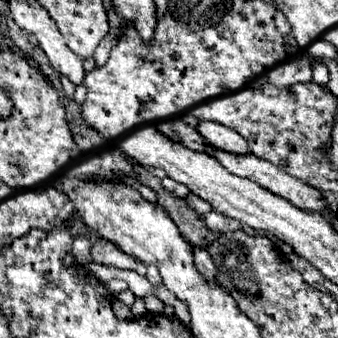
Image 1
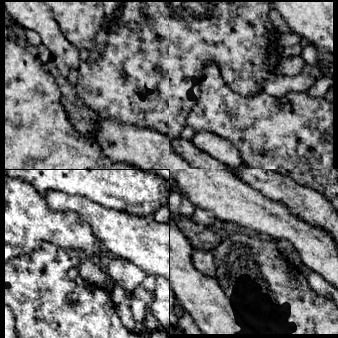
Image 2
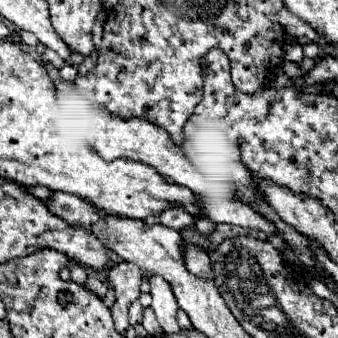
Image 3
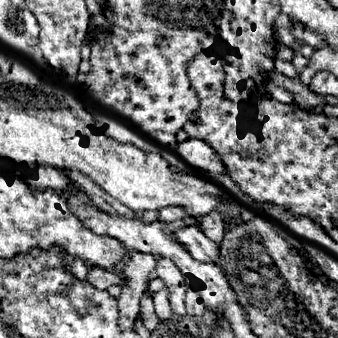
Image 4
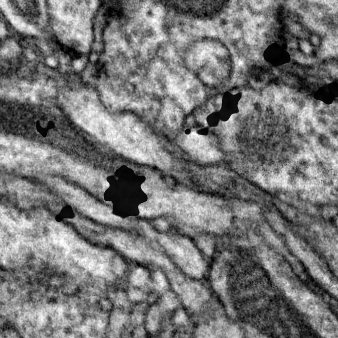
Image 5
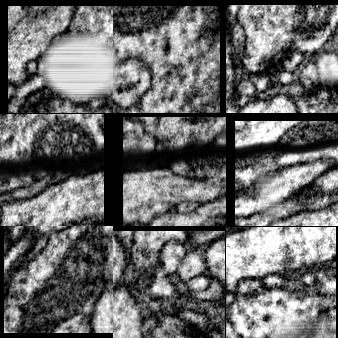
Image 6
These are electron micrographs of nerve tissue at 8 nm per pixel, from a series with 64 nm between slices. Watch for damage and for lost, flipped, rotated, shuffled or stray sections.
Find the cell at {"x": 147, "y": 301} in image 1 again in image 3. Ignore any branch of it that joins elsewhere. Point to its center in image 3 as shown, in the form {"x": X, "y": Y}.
{"x": 164, "y": 301}

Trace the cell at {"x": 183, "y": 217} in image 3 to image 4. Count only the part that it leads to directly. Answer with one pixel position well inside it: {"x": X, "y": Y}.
{"x": 168, "y": 214}

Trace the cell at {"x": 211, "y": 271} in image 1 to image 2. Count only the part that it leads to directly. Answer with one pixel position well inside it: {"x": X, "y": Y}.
{"x": 202, "y": 259}

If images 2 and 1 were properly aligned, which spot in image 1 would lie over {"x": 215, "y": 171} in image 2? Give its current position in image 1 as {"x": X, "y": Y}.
{"x": 209, "y": 163}

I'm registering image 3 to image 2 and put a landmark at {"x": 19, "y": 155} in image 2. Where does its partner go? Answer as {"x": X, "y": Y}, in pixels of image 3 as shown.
{"x": 15, "y": 154}

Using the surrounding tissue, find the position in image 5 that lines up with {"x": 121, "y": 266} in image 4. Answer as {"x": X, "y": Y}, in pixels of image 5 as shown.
{"x": 114, "y": 278}

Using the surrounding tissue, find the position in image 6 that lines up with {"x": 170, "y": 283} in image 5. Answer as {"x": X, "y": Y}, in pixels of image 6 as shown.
{"x": 164, "y": 269}

